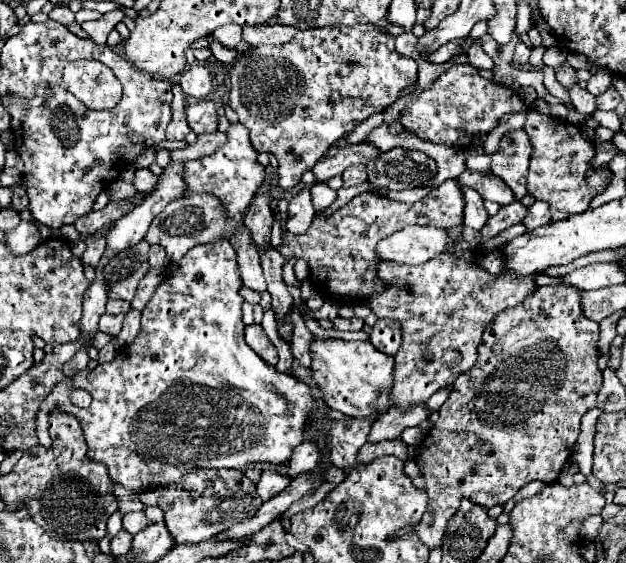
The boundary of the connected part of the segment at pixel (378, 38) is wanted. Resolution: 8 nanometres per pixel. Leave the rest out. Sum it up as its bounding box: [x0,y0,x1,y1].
[230,25,418,191]

